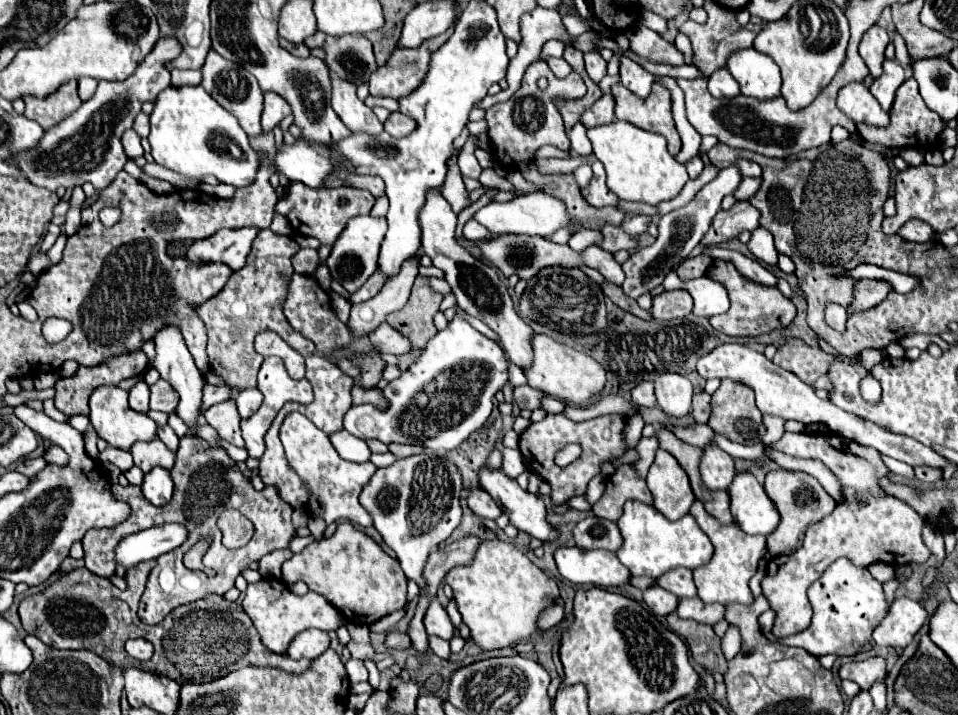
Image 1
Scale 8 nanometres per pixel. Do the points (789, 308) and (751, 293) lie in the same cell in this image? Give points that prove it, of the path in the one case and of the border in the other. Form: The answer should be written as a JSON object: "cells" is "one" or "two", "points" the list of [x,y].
{"cells":"one","points":[[770,304]]}

